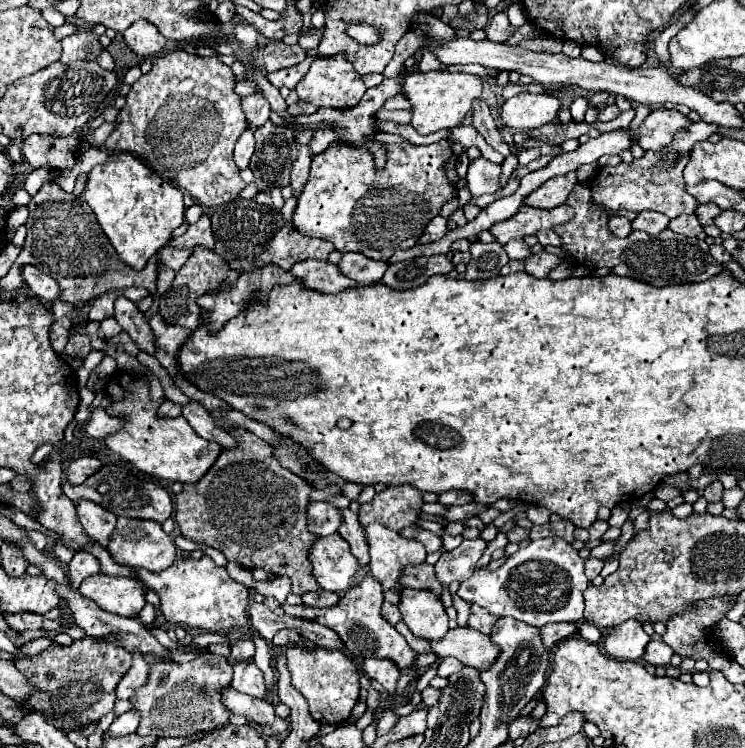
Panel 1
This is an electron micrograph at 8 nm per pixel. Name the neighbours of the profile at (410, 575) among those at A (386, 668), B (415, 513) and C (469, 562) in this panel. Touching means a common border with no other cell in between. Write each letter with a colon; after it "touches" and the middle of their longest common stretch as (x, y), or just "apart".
A: apart
B: apart
C: touches (438, 578)

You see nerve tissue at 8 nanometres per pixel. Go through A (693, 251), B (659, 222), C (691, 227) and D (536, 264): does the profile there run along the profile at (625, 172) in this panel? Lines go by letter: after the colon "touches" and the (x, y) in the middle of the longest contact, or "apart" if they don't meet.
A: touches (590, 191)
B: touches (655, 211)
C: touches (681, 215)
D: apart

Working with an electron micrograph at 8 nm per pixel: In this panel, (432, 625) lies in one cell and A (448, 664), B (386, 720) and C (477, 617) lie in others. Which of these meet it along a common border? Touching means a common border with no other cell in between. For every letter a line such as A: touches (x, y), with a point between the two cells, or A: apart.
A: apart
B: apart
C: apart

